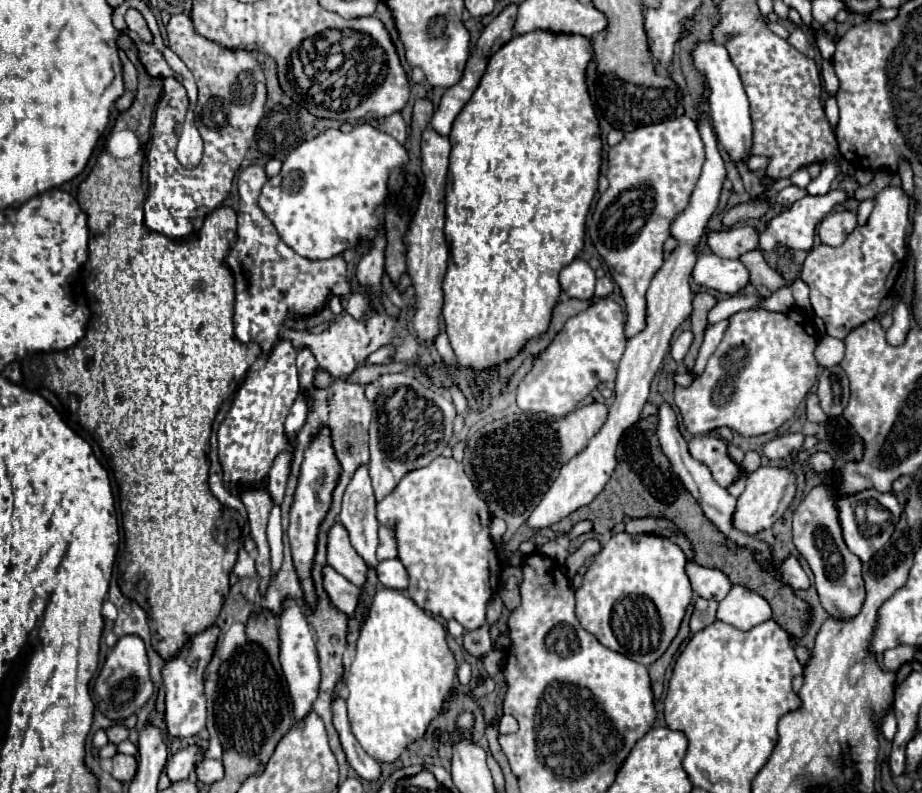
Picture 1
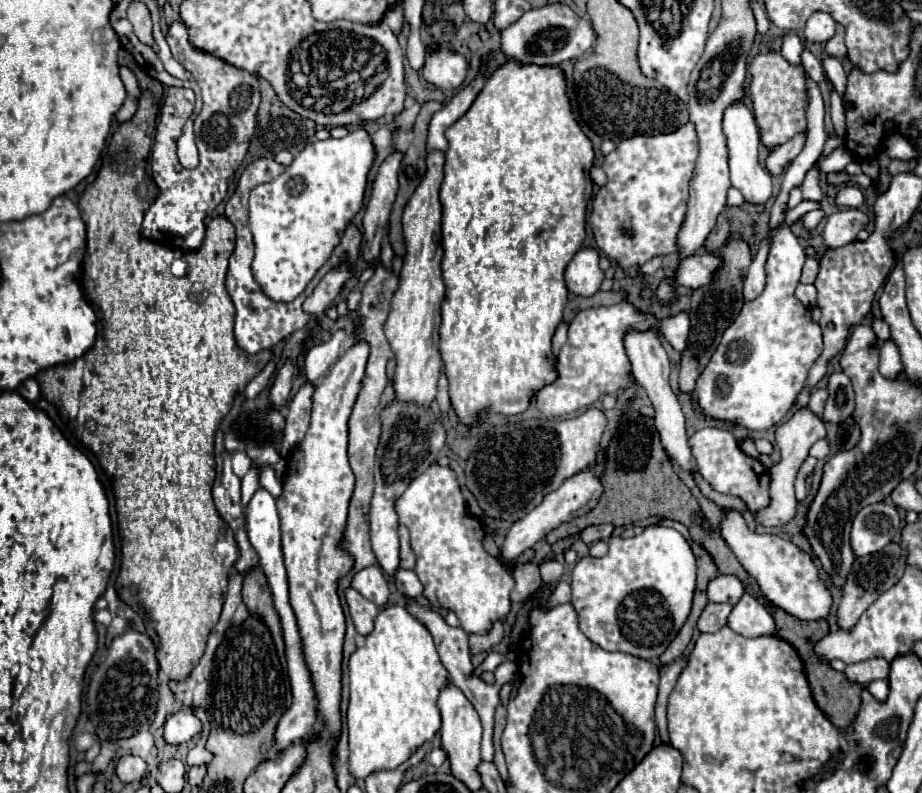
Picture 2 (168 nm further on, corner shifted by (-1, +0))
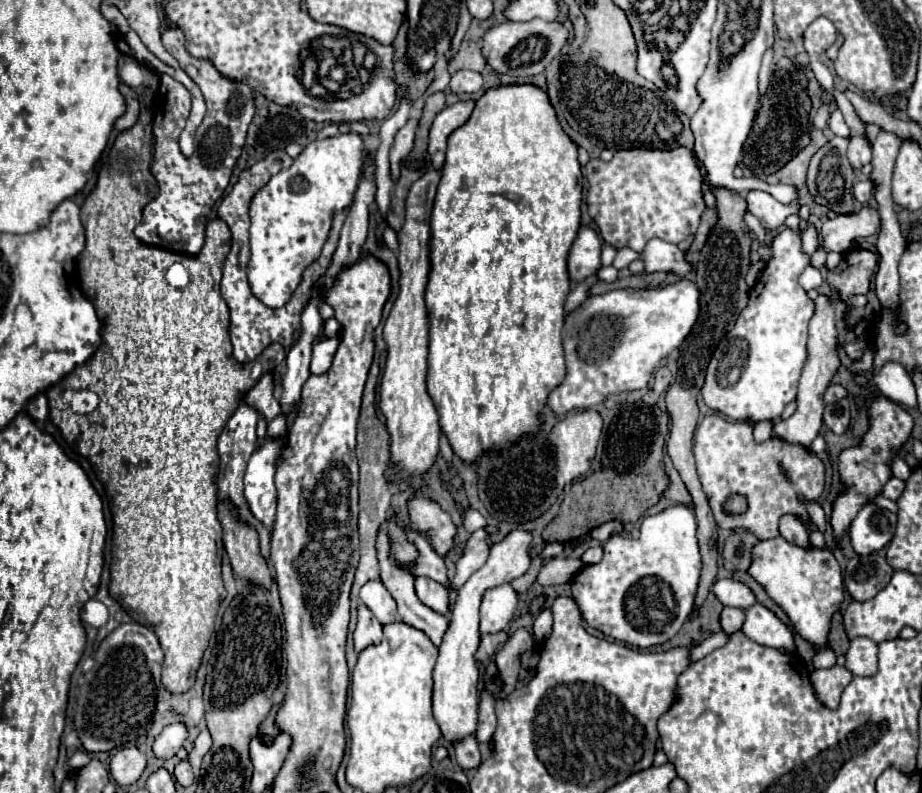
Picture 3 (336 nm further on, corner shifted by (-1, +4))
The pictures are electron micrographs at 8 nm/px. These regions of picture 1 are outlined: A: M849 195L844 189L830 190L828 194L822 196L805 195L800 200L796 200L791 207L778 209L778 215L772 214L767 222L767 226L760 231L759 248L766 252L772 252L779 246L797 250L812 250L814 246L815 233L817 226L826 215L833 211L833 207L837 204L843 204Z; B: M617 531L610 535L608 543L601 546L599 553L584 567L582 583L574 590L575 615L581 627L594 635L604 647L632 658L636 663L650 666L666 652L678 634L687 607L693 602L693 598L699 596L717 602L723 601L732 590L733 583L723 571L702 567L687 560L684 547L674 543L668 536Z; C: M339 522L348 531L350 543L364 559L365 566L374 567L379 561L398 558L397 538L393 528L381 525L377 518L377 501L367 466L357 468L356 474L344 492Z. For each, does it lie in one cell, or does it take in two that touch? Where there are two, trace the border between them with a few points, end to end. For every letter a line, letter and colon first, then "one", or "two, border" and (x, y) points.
A: one
B: two, border (687, 560), (685, 570), (694, 596)
C: two, border (379, 526), (376, 548), (376, 557), (379, 560)

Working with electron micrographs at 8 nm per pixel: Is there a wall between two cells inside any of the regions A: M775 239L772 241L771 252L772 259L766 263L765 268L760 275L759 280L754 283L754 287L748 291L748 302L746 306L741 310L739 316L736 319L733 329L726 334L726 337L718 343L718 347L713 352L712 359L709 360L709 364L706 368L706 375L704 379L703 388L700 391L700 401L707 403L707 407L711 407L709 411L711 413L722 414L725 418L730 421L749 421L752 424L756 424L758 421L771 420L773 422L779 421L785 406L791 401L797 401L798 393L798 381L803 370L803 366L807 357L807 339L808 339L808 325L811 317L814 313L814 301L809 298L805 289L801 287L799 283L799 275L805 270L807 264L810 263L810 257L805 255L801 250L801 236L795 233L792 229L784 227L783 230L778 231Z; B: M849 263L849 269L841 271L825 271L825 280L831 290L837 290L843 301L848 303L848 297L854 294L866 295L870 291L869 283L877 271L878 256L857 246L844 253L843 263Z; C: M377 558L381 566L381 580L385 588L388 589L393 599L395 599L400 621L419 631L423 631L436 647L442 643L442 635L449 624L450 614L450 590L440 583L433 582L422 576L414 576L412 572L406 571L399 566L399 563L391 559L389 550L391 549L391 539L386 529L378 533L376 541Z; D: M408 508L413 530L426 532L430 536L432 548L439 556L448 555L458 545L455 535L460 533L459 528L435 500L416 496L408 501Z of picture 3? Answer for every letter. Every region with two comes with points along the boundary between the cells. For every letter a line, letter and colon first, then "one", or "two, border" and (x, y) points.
A: one
B: one
C: two, border (415, 577), (413, 585), (416, 596), (438, 613), (447, 615)
D: one

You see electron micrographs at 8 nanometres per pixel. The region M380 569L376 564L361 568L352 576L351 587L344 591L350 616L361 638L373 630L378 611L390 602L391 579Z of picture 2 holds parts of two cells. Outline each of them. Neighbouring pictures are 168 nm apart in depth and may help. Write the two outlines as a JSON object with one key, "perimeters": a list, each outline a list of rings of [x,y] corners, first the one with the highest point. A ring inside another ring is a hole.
{"perimeters":[[[[376,564],[361,568],[352,576],[351,587],[382,609],[390,602],[391,579],[380,569]]],[[[347,587],[344,592],[347,605],[349,605],[350,616],[359,637],[362,638],[373,630],[375,617],[381,609],[377,608],[377,605],[373,601],[369,601],[369,599],[363,597],[353,587]]]]}

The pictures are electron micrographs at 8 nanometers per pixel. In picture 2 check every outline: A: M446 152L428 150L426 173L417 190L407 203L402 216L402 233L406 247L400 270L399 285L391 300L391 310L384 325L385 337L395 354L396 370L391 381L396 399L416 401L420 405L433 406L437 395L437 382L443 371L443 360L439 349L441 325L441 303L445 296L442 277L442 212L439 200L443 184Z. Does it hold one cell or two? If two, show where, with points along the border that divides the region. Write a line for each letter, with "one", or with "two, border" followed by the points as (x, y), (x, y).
A: one

